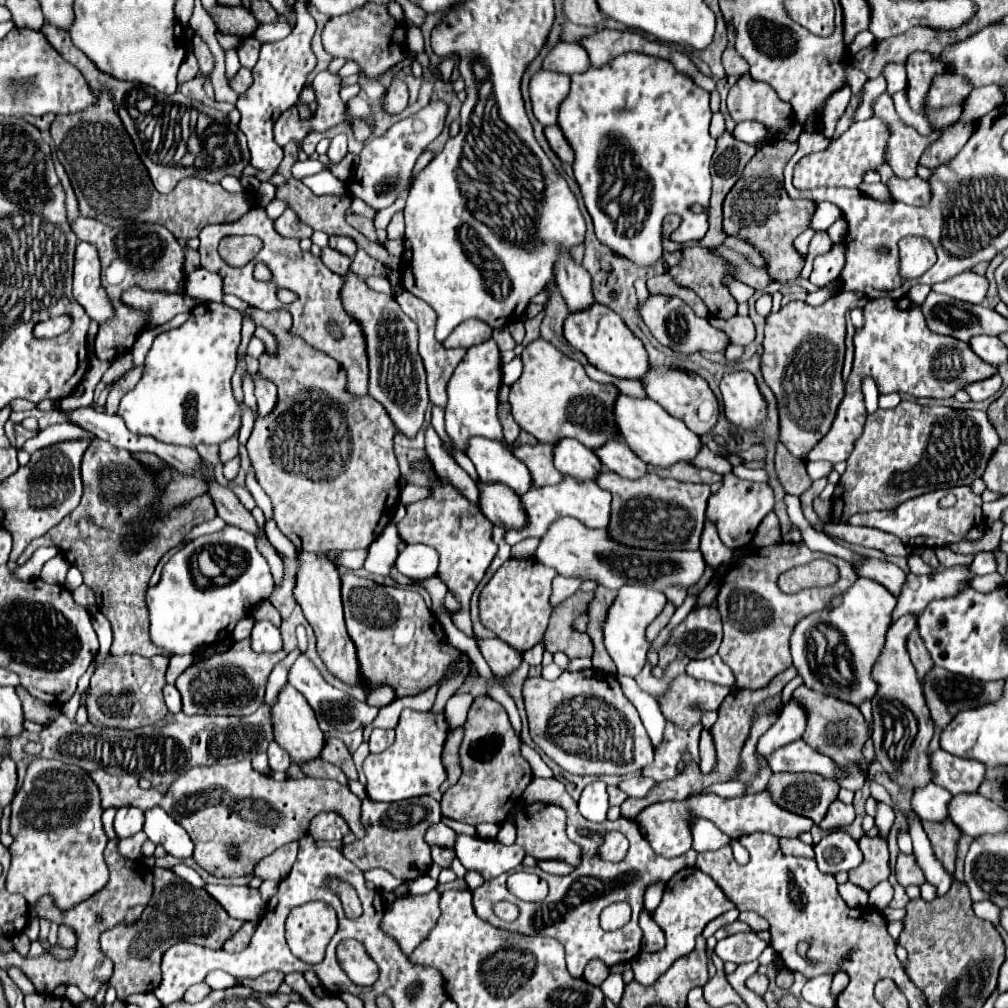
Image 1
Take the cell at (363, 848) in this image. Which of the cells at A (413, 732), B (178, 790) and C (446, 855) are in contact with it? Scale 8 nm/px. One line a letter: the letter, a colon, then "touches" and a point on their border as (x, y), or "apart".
A: touches (396, 801)
B: touches (361, 822)
C: touches (430, 855)

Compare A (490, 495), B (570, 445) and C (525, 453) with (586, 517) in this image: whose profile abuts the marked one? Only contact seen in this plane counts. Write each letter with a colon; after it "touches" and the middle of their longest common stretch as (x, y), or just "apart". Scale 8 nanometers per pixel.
A: touches (524, 516)
B: touches (579, 479)
C: touches (549, 484)

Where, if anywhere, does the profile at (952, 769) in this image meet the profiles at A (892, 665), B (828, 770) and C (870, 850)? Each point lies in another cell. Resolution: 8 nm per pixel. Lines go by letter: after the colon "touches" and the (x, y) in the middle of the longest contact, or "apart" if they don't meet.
A: touches (928, 768)
B: apart
C: apart

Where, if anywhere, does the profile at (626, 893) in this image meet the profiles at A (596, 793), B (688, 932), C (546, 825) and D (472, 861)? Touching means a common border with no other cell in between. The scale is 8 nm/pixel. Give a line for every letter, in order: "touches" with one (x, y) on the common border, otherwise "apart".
A: touches (586, 817)
B: touches (679, 871)
C: touches (566, 832)
D: touches (494, 877)

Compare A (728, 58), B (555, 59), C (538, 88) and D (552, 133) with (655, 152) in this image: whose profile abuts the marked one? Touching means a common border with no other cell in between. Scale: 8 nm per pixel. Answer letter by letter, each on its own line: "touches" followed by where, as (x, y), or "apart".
A: apart
B: touches (580, 72)
C: touches (562, 100)
D: touches (567, 142)

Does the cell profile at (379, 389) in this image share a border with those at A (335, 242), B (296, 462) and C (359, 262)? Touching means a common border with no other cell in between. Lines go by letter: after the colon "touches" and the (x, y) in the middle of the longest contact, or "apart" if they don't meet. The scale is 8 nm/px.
A: touches (340, 252)
B: touches (384, 410)
C: touches (355, 272)

